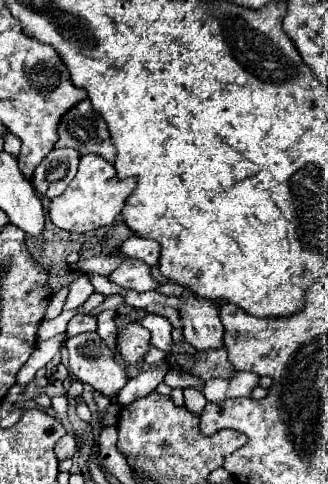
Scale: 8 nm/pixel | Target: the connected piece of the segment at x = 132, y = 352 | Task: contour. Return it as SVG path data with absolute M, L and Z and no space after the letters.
M130 322L116 332L116 350L128 364L138 364L150 348L150 332L138 322Z

